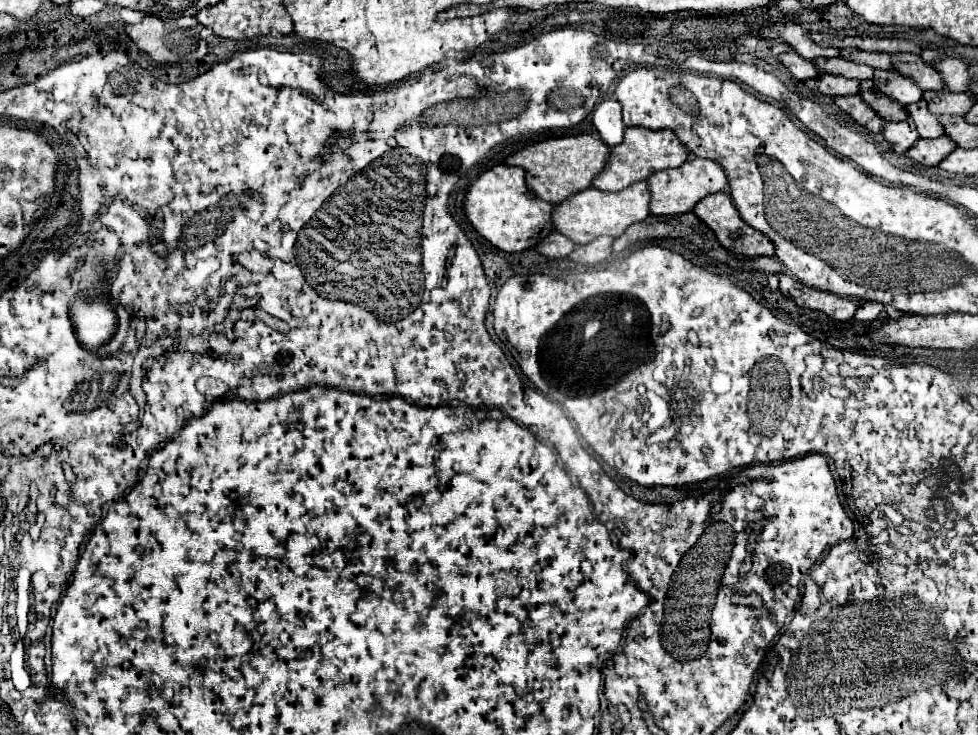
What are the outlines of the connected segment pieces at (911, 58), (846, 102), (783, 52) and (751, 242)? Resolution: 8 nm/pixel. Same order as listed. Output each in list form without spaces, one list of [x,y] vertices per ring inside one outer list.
[[[911,52],[895,54],[895,70],[911,76],[921,90],[945,90],[943,76],[917,54]]]
[[[839,96],[835,98],[835,104],[871,132],[881,132],[885,126],[885,120],[861,96]]]
[[[775,42],[773,44],[773,56],[777,56],[787,68],[789,72],[797,78],[797,80],[809,80],[819,76],[817,66],[813,64],[813,60],[805,60],[801,58],[793,48],[789,48],[789,44],[785,42]]]
[[[727,192],[709,194],[703,198],[693,212],[715,230],[721,246],[743,256],[773,256],[773,242],[759,230],[751,228],[737,212],[733,198]]]

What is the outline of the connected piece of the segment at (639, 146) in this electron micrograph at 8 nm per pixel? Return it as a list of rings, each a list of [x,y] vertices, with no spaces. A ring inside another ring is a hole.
[[[631,126],[625,130],[625,140],[619,146],[611,148],[609,162],[605,170],[593,180],[593,186],[605,192],[615,192],[631,186],[633,182],[647,180],[653,172],[681,166],[689,156],[687,146],[681,144],[681,140],[675,136],[673,130],[647,130],[639,126]]]

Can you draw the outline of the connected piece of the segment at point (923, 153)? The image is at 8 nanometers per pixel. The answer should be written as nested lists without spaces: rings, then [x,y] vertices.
[[[941,136],[935,140],[917,140],[913,148],[909,148],[907,156],[923,166],[937,166],[943,158],[947,158],[957,144],[951,142],[949,136]]]

